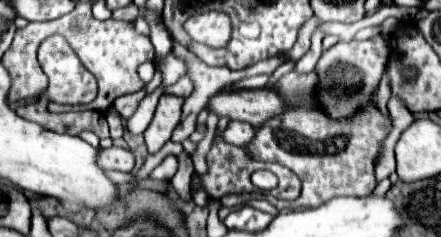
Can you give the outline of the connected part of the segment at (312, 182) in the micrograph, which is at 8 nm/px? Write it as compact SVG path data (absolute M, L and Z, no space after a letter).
M375 102L357 116L341 122L321 116L321 112L295 108L293 112L285 112L285 116L277 116L277 120L263 124L247 148L253 158L279 162L299 176L303 184L301 194L297 200L285 202L285 208L317 208L333 196L369 196L373 192L377 186L373 176L373 162L389 130L391 118L385 118L375 108Z

